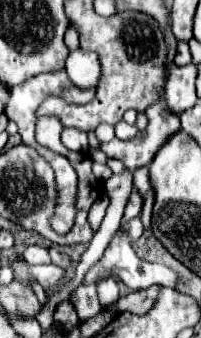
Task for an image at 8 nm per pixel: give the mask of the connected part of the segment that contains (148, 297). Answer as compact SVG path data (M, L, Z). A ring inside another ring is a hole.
M151 286L149 290L131 292L131 294L123 296L121 300L117 300L117 306L111 306L109 310L111 310L113 314L125 312L125 310L137 312L137 314L145 314L145 312L153 306L153 302L155 302L155 298L157 298L157 292L159 292L159 286ZM119 306L121 306L121 308L119 308Z

